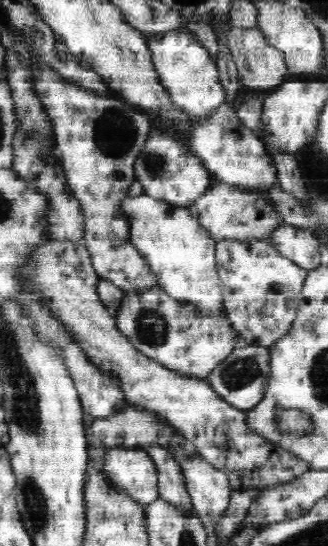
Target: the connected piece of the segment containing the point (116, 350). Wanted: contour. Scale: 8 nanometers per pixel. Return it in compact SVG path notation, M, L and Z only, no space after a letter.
M45 240L37 244L24 259L24 262L17 266L16 275L19 278L19 288L33 294L38 303L51 314L51 318L61 324L69 334L69 339L83 352L97 369L101 369L106 377L117 381L118 389L121 389L122 397L132 405L142 409L149 409L159 412L177 432L185 436L195 451L203 456L213 467L223 472L230 481L233 490L263 490L277 483L287 483L295 477L307 473L311 469L301 458L294 457L277 444L270 442L266 437L251 430L246 423L246 411L238 410L230 406L223 398L214 393L213 387L205 379L182 377L181 374L167 370L161 363L141 354L128 340L128 336L117 328L115 317L109 314L103 301L100 299L98 287L101 278L92 266L88 249L80 242Z

